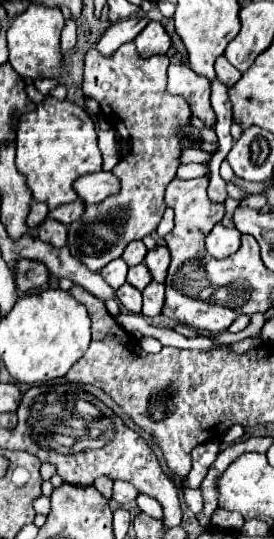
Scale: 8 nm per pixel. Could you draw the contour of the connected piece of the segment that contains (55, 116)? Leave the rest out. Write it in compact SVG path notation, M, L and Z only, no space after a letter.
M46 97L36 107L36 111L24 113L18 119L18 129L16 129L16 169L26 177L26 185L32 191L34 201L46 203L50 211L64 203L76 201L78 195L74 191L74 181L86 173L102 169L102 153L98 149L96 129L90 115L80 105L70 101L58 101L54 97Z

